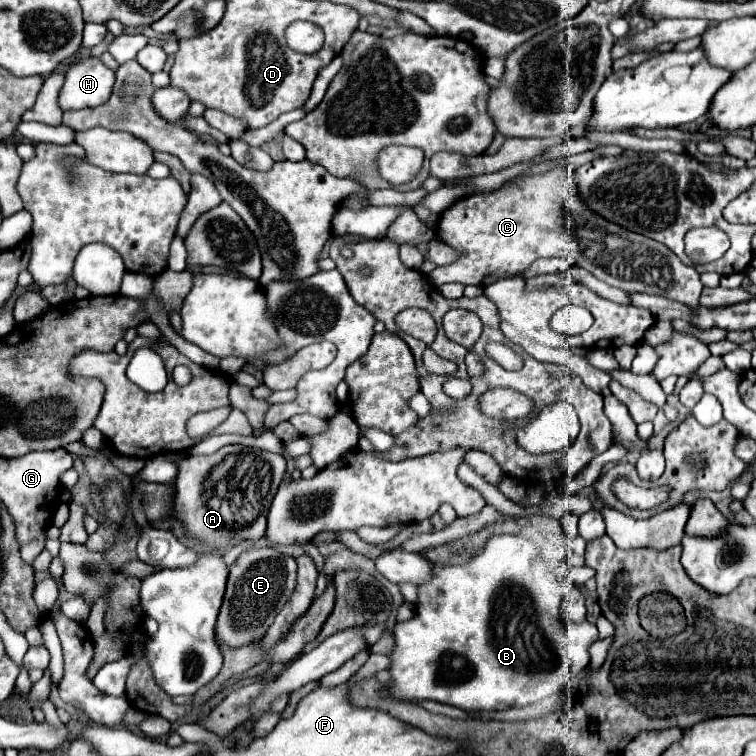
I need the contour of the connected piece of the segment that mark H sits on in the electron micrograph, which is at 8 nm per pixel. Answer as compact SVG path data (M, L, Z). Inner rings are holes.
M86 57L72 63L66 71L64 85L58 95L62 111L96 107L108 101L114 85L114 71L110 71L100 57Z

